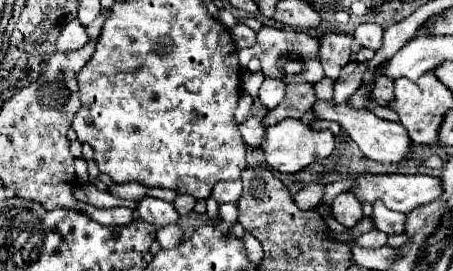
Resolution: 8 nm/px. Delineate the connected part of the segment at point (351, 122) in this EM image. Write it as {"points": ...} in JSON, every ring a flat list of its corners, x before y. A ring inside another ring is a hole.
{"points":[[315,101,313,115,317,119,327,119,327,121,339,123,347,131,347,135,359,145,359,149,363,151,363,155,369,157,369,159,375,159,375,161,381,161,381,163,397,163,403,157,407,157,407,153,409,153,411,139,405,133,405,127,399,125,399,123,393,123,393,121,379,119,369,109,355,109,349,103,337,105,333,101]]}

